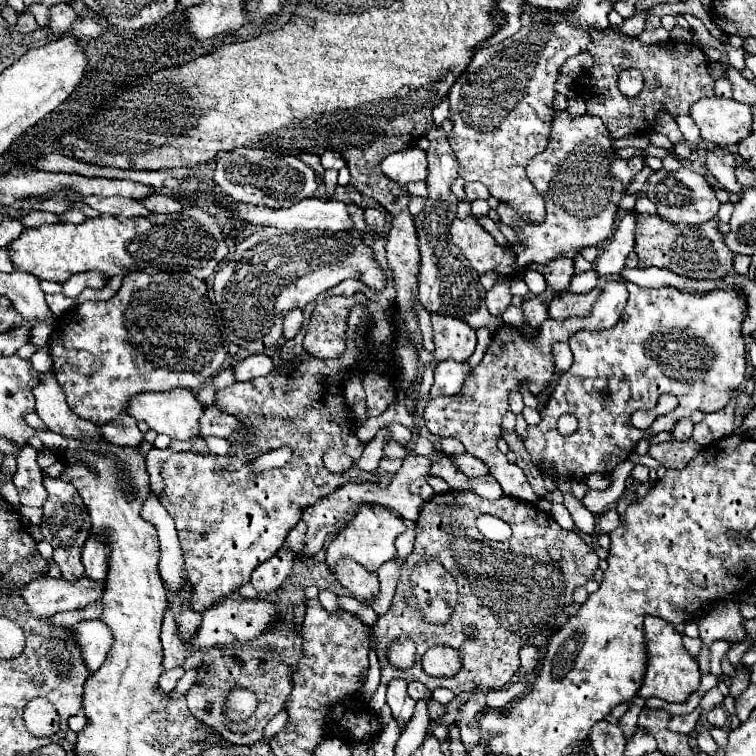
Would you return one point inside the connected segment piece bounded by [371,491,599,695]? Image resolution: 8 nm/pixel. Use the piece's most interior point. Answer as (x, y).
(512, 591)

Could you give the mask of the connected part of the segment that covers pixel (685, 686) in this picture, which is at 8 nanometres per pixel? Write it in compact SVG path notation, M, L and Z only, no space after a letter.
M645 617L645 637L647 637L647 651L649 651L649 661L647 661L647 673L643 679L643 685L639 689L639 697L659 697L669 703L683 703L687 697L697 691L701 671L697 665L697 659L687 653L681 641L681 633L657 617Z

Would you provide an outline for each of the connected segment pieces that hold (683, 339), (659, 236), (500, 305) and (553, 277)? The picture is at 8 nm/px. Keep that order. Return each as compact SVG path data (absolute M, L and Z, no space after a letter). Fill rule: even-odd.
M625 281L629 291L629 301L619 323L609 331L579 331L569 339L573 345L573 365L567 373L561 373L561 383L553 395L545 401L541 411L541 423L527 429L524 445L535 465L541 461L551 461L555 467L547 473L557 479L585 479L591 473L611 473L617 463L629 459L631 449L643 437L657 435L661 431L671 431L681 417L689 417L693 411L713 413L727 405L729 391L737 389L745 380L746 349L741 325L747 317L747 299L739 289L713 289L709 293L683 293L675 287L645 289ZM609 389L609 397L599 397L601 391ZM671 391L679 397L679 407L667 415L655 419L655 423L641 431L631 425L631 415L637 409L653 409L661 393ZM571 413L579 421L579 429L571 437L563 437L557 431L557 419Z
M635 215L635 253L639 267L665 267L689 279L723 279L733 269L733 253L717 229L717 219L701 225L669 223L659 215Z
M499 275L497 283L493 285L493 289L487 291L487 297L485 297L485 303L487 303L487 309L491 315L503 315L503 311L511 305L511 279L509 277L503 277Z
M557 257L549 265L543 267L543 277L547 281L547 287L555 293L563 293L569 287L569 281L573 277L573 259L569 257Z

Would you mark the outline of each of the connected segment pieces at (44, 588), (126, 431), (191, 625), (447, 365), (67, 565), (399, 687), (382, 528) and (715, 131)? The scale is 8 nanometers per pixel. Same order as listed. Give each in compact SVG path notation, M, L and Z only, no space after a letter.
M81 575L75 583L65 581L63 577L39 577L31 581L29 587L21 591L21 597L27 603L31 617L53 617L61 611L83 609L89 603L101 601L105 587L103 581L93 581L87 575Z
M121 413L117 419L105 423L101 433L109 443L123 447L137 447L143 441L143 433L137 429L137 421L133 421L133 417L127 413Z
M183 611L179 615L179 637L183 641L191 641L197 635L197 629L201 625L201 613L197 611Z
M445 359L437 365L435 383L431 387L431 397L439 395L457 395L463 387L467 373L471 371L469 363L457 363L453 359Z
M59 547L53 551L53 561L59 565L63 577L79 577L83 571L81 563L81 549L79 547Z
M393 679L387 689L387 705L393 711L393 719L399 721L403 727L415 713L415 701L407 693L407 683L403 679Z
M363 505L355 517L341 529L331 543L327 545L327 565L333 569L335 561L339 557L351 557L357 563L361 563L368 571L377 571L385 561L393 559L397 555L395 551L395 539L405 531L405 525L399 515L385 507L369 507Z
M699 99L691 105L689 115L701 129L701 139L713 145L735 145L743 141L751 129L751 107L733 99Z

